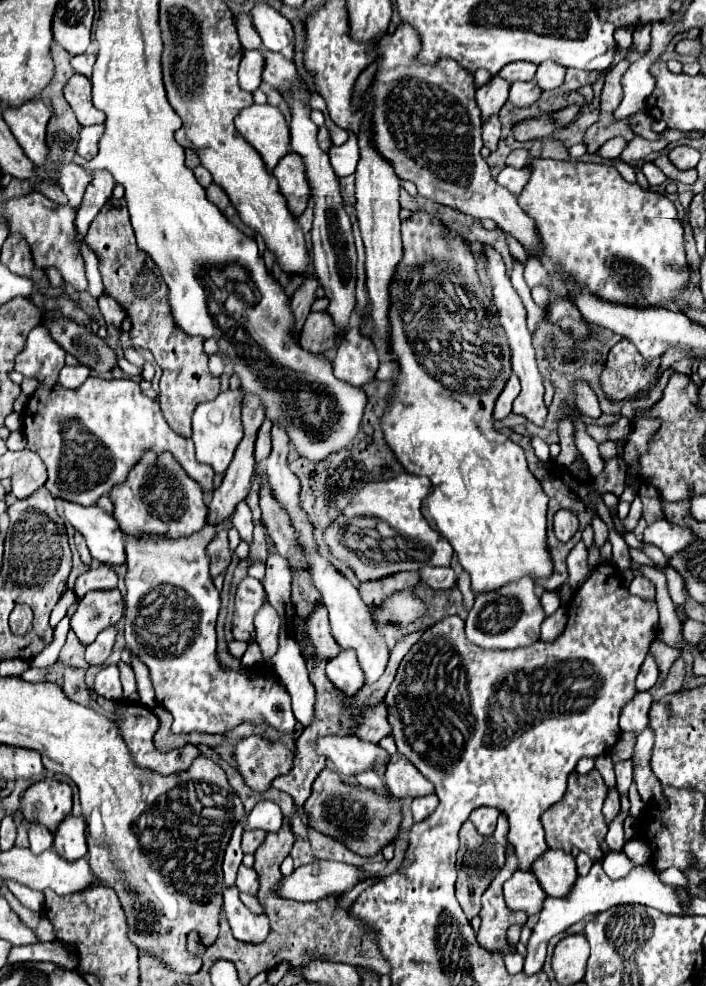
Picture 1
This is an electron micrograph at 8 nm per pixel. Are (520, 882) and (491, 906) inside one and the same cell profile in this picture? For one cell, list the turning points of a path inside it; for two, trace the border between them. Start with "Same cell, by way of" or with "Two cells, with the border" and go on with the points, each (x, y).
Two cells, with the border (519, 869), (504, 884), (503, 895), (507, 907), (511, 911), (524, 911), (530, 919)

